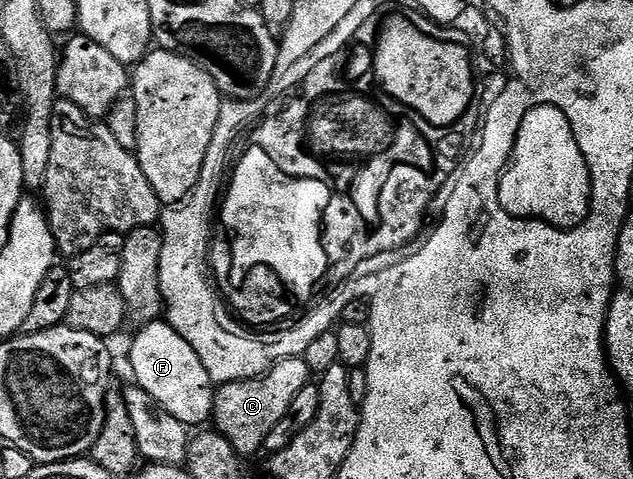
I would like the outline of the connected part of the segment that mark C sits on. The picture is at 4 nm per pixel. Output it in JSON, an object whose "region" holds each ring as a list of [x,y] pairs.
{"region":[[[304,356],[282,357],[261,377],[220,386],[213,394],[212,424],[217,424],[216,432],[222,433],[242,458],[249,459],[252,453],[260,454],[264,450],[267,435],[275,423],[287,415],[287,407],[291,407],[295,395],[310,383],[311,374]]]}

